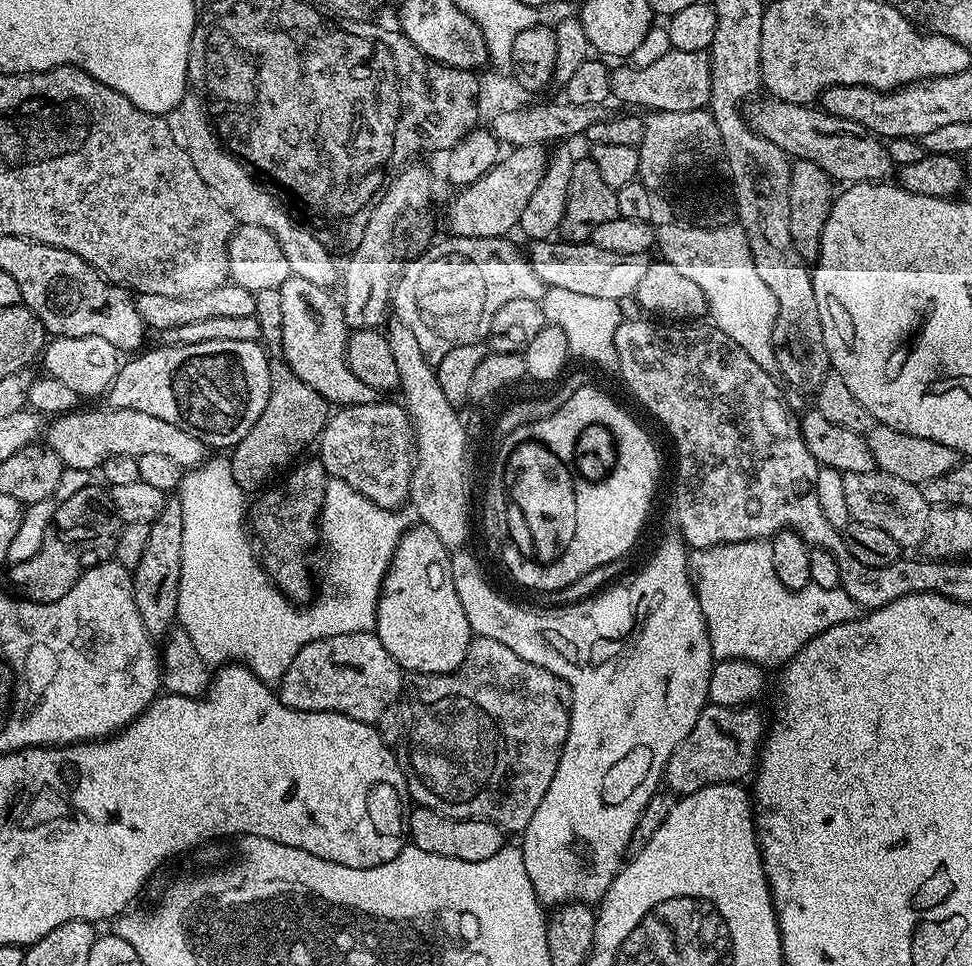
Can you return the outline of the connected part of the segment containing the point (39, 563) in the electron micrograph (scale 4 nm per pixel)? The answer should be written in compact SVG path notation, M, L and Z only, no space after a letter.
M96 487L83 488L71 498L59 501L52 526L45 534L38 554L7 569L8 576L12 579L11 587L23 599L33 600L36 604L58 602L58 598L70 594L74 582L78 582L78 578L82 578L86 570L113 559L118 520L110 511L109 493Z

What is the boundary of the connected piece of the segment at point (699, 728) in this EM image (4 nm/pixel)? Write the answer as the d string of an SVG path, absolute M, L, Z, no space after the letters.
M707 703L700 711L698 722L680 745L670 754L664 768L663 783L667 791L677 797L689 796L706 786L734 784L751 777L758 763L762 745L766 739L766 720L752 706L722 706Z

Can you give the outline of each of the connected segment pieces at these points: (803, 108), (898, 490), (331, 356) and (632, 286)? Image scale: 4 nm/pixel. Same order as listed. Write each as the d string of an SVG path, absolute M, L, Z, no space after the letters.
M756 98L747 105L746 115L749 126L762 138L770 138L778 150L790 158L809 160L814 166L822 166L833 181L844 180L845 185L884 182L893 175L894 165L888 145L875 136L866 126L850 122L846 118L832 116L819 106L795 104L775 98Z
M879 470L866 474L846 472L844 481L846 506L850 509L852 519L886 530L886 534L890 534L890 538L894 538L901 549L919 549L923 545L928 529L930 505L926 498L922 498L921 485L902 482L902 478L894 478Z
M291 275L282 282L282 330L284 342L282 358L313 390L318 390L329 405L336 406L336 388L340 396L348 392L348 384L356 384L358 378L351 372L347 362L347 344L350 329L344 320L344 306L339 299L331 295L329 289L314 286L306 278Z
M560 238L534 240L527 245L526 255L534 266L534 274L542 278L549 288L571 290L574 294L587 294L593 298L610 298L617 302L635 297L638 282L642 282L650 260L645 254L614 254L598 245L585 242L569 244Z

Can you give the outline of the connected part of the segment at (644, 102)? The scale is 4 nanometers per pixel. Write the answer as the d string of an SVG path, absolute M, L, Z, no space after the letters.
M673 48L662 54L658 62L651 66L633 68L631 63L624 62L621 68L612 68L610 86L612 96L624 104L637 104L648 112L681 112L698 110L707 105L712 96L712 71L708 52L687 52Z

